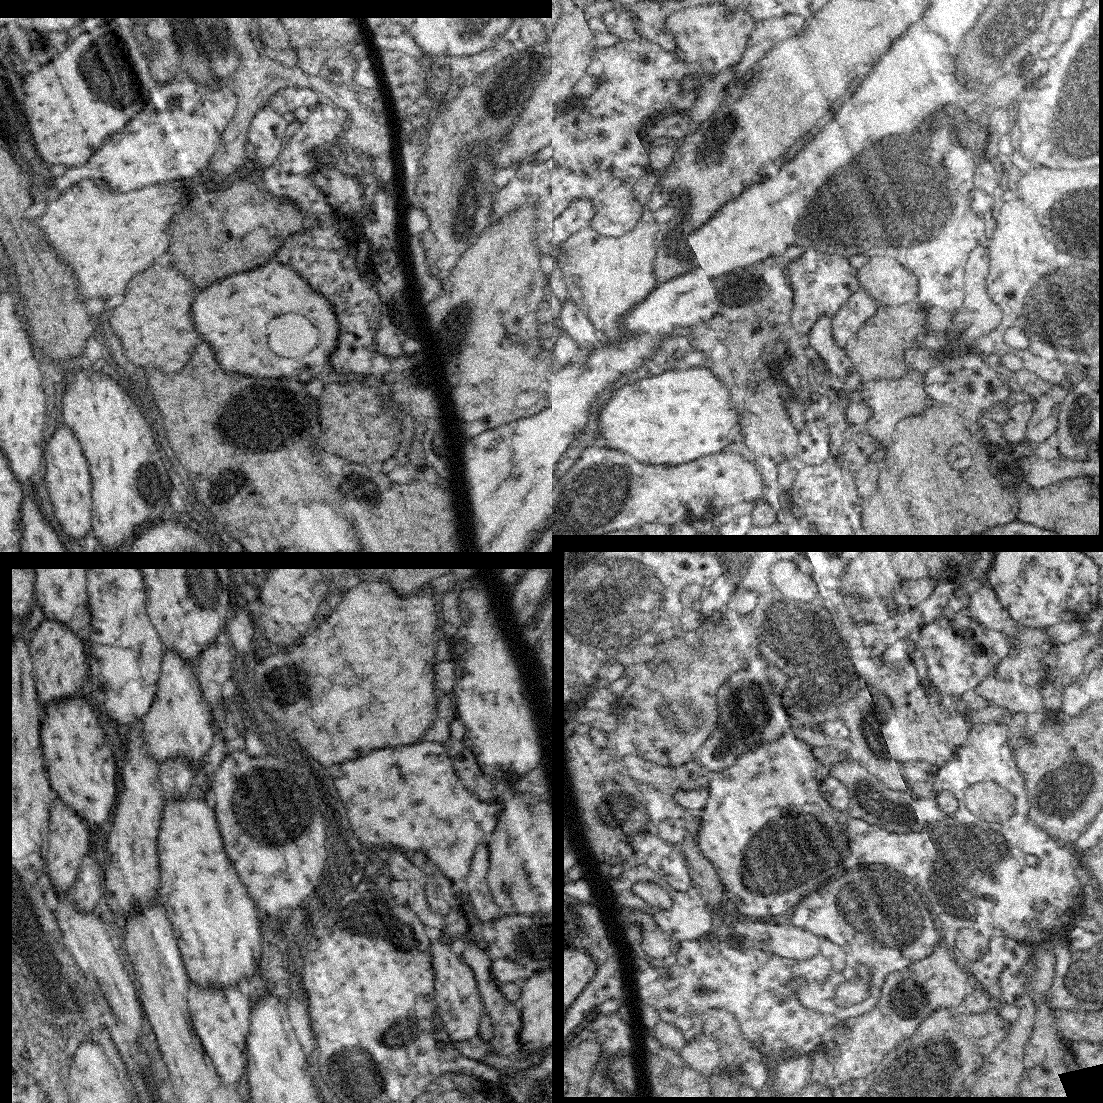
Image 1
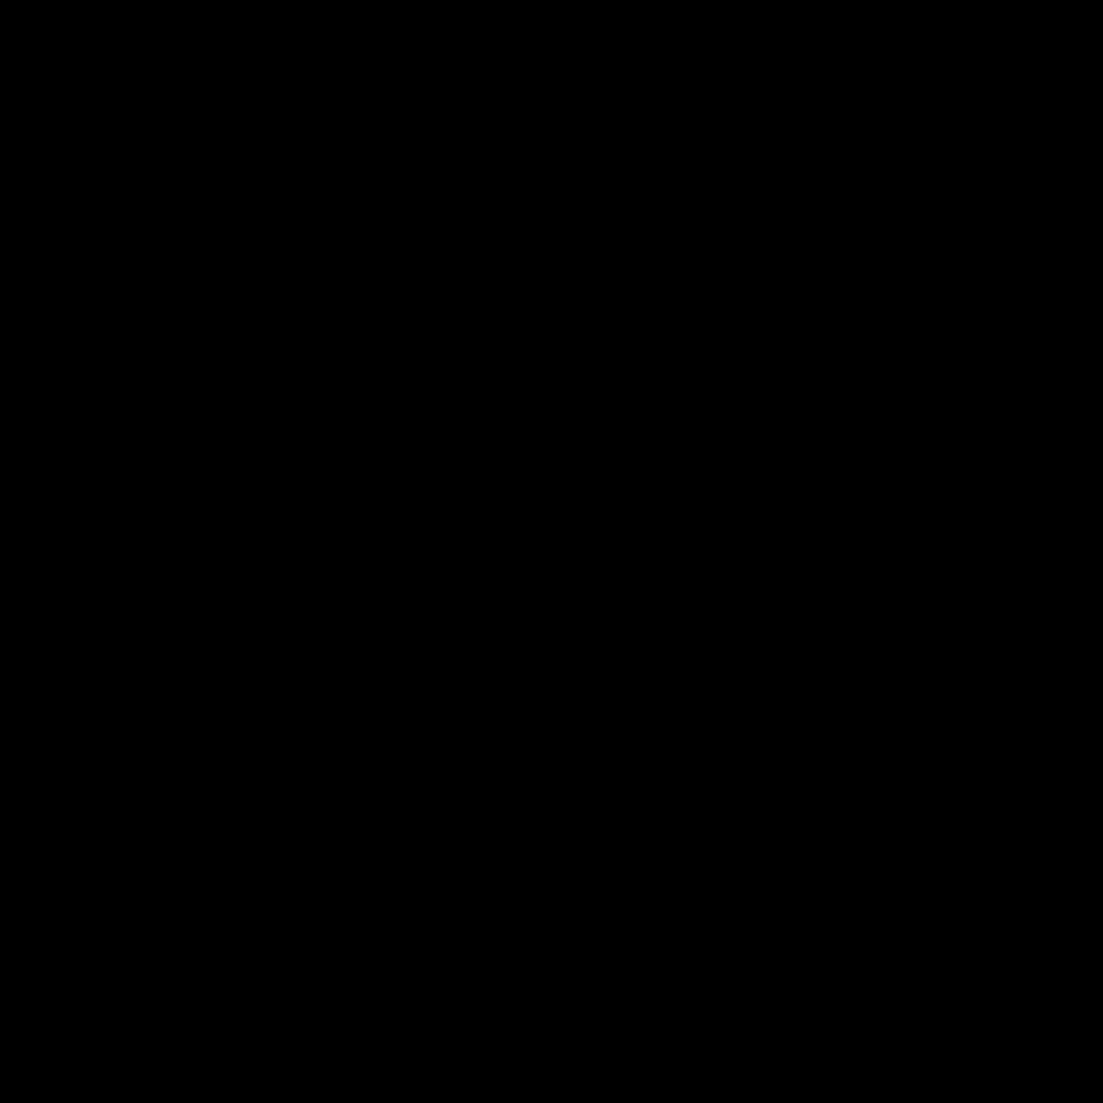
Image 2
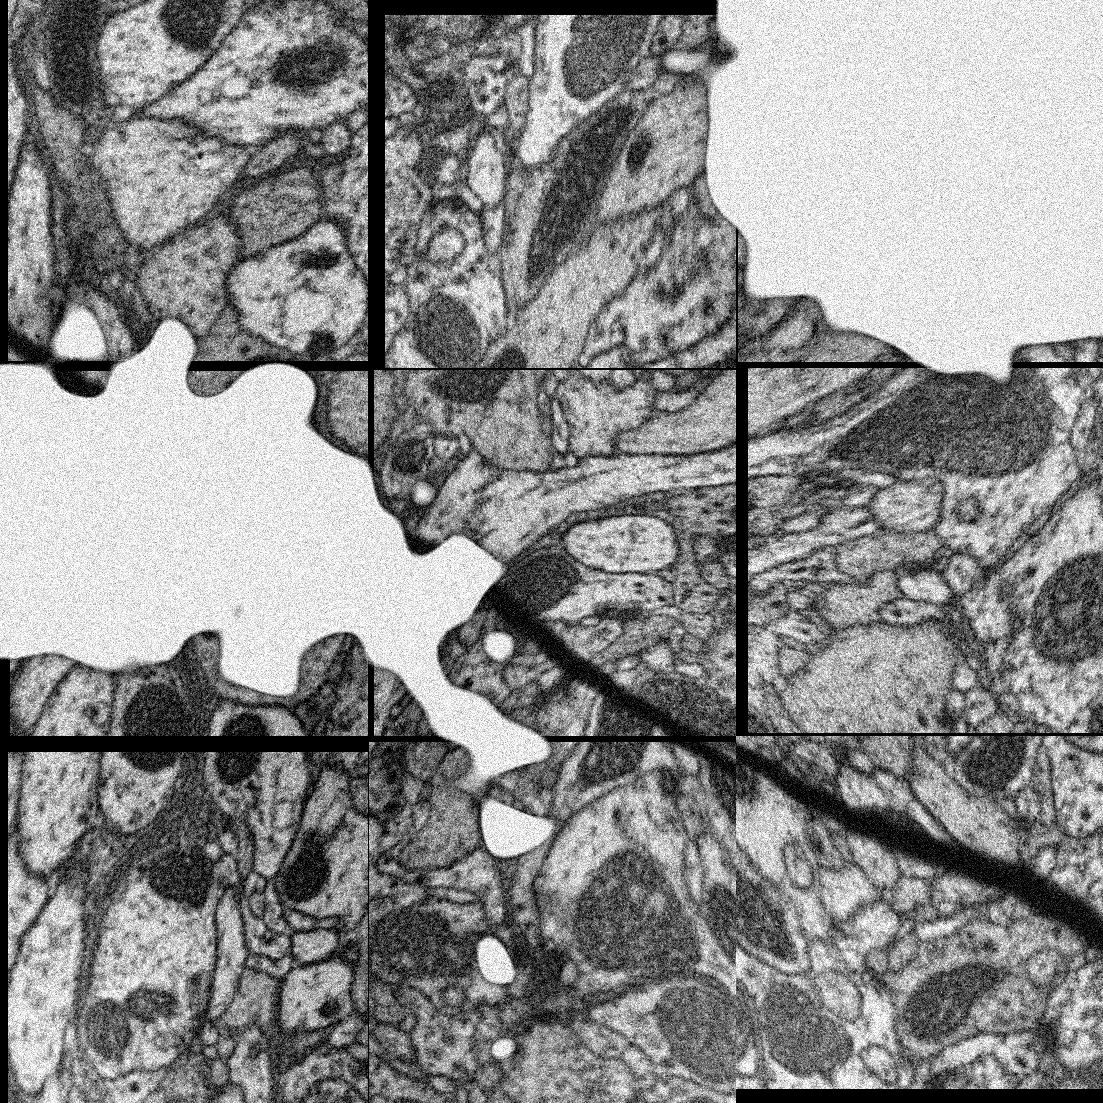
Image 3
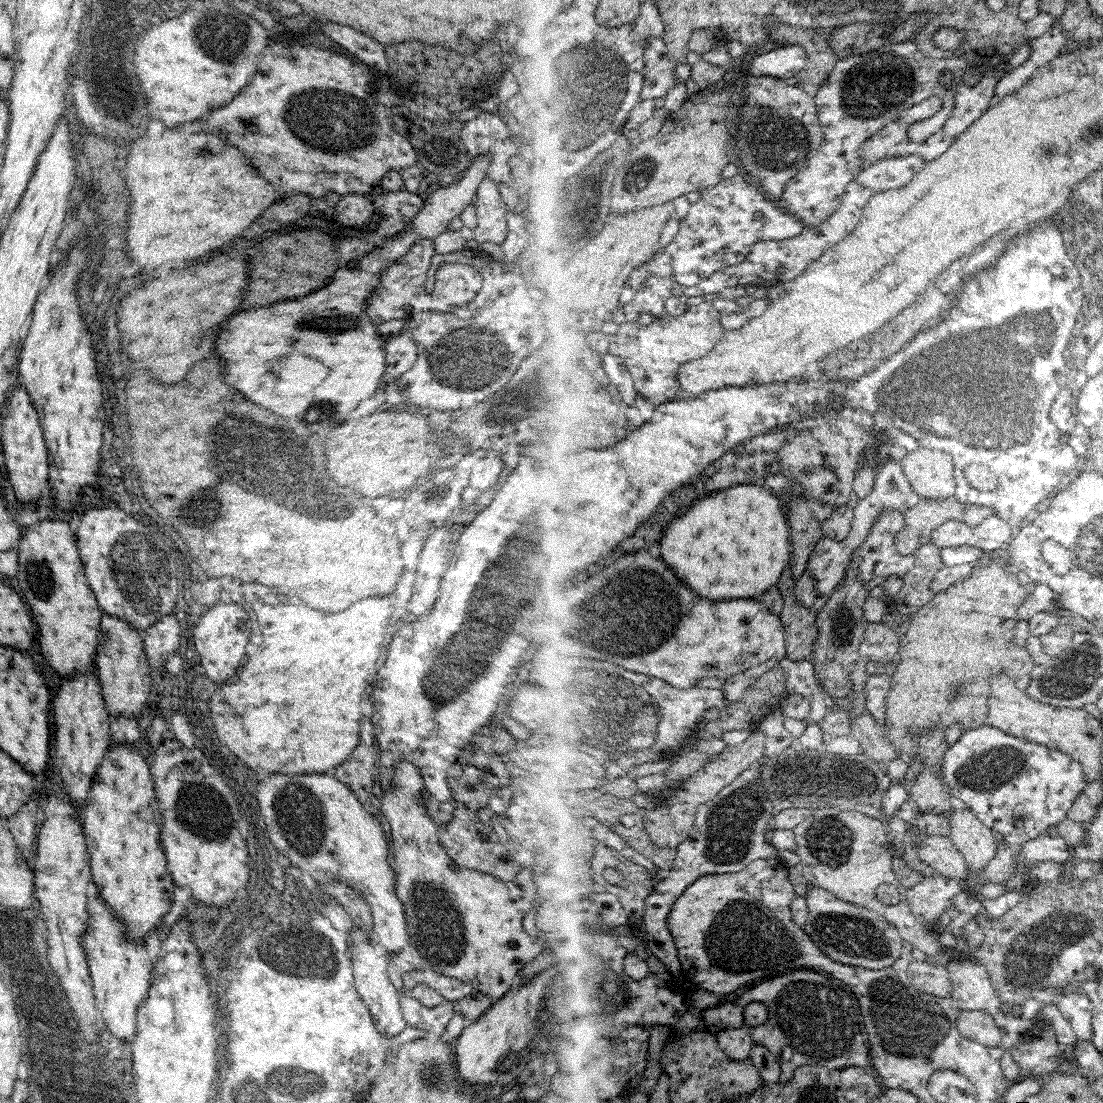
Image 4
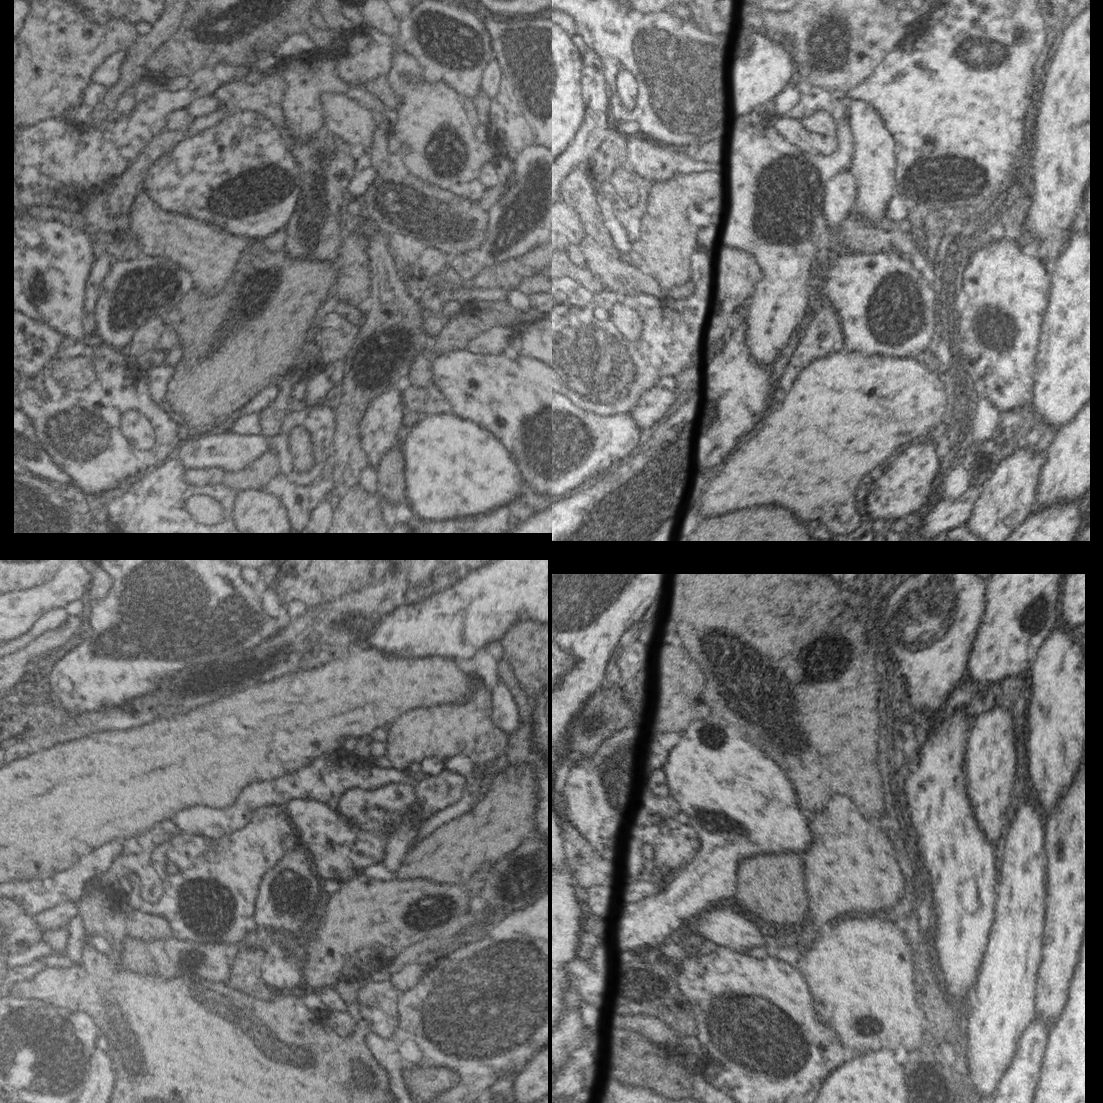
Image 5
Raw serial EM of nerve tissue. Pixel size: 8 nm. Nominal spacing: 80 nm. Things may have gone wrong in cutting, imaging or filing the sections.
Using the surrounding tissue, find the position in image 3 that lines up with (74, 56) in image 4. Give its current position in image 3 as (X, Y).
(42, 51)

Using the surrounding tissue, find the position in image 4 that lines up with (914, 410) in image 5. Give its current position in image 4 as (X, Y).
(244, 717)

